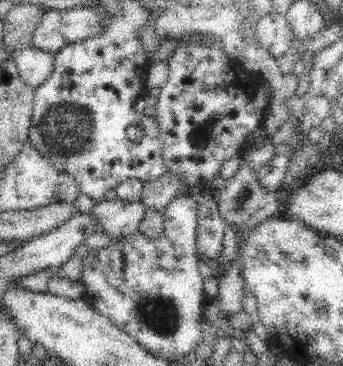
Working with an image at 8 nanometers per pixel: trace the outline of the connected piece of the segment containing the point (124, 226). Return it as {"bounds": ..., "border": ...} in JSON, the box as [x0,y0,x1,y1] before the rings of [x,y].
{"bounds":[90,199,148,240],"border":[[[105,199],[95,203],[90,215],[100,224],[101,230],[112,240],[139,233],[139,227],[148,208],[142,201],[122,201]]]}

